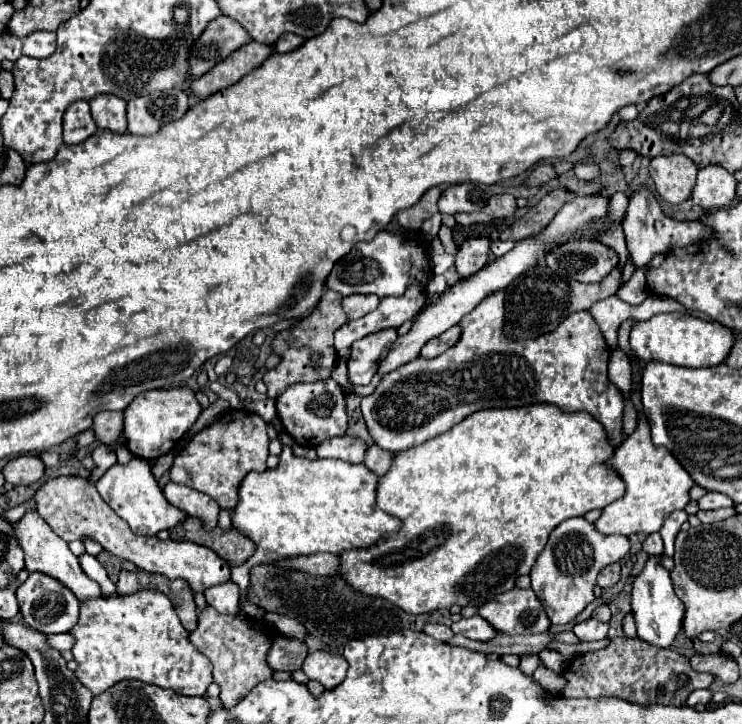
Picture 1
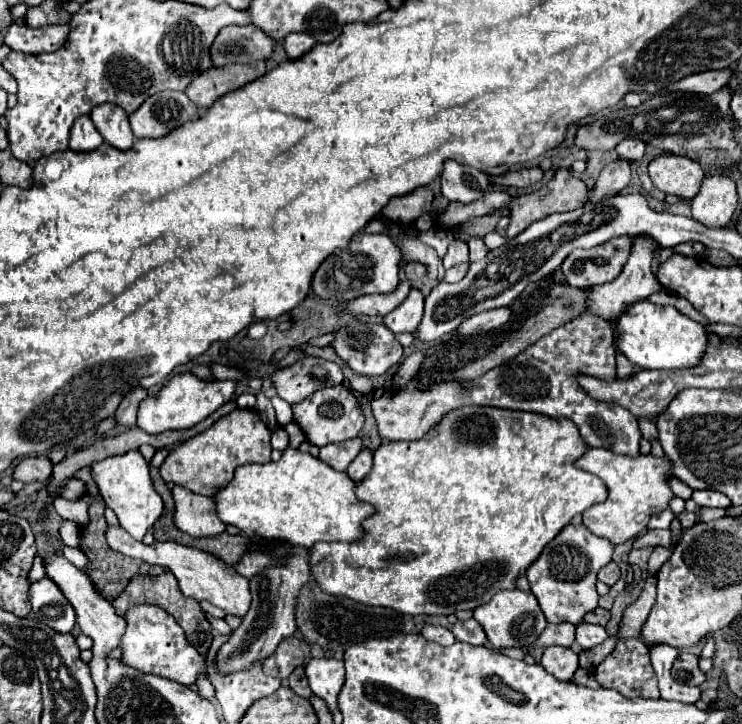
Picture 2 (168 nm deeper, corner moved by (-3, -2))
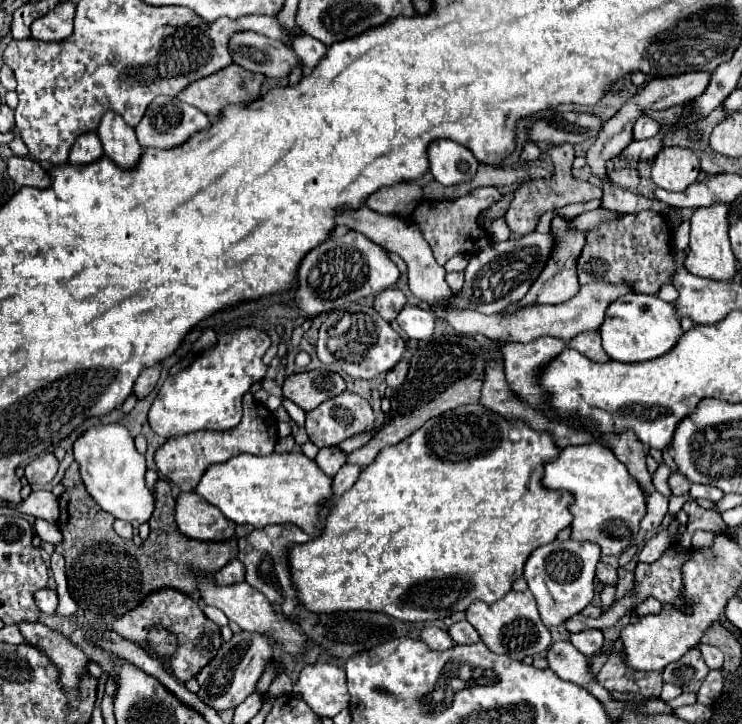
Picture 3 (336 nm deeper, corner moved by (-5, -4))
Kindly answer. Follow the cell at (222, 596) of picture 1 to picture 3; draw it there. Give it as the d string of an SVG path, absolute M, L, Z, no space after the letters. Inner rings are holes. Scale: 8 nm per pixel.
M203 605L203 613L211 619L211 621L215 621L217 625L227 625L227 617L225 617L225 613L221 611L221 609L217 609L217 607L211 607L211 605Z

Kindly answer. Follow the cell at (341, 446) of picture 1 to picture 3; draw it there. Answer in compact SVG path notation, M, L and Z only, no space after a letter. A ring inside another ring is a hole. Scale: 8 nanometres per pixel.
M325 447L325 449L319 449L319 453L315 457L315 463L319 465L319 469L325 475L333 477L345 465L345 459L347 459L347 455L341 449L337 449L337 447Z

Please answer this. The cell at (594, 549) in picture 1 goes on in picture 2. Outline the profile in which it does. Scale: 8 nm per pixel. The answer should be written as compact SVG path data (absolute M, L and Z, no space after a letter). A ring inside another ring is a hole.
M567 525L563 531L543 549L539 559L527 569L531 593L535 593L549 623L573 623L579 625L585 613L597 607L599 595L595 591L597 573L613 557L615 547L607 539L591 535L583 525Z

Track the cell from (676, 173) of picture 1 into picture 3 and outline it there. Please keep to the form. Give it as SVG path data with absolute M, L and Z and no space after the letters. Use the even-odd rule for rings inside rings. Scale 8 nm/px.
M665 147L653 159L651 179L661 189L683 191L693 181L697 181L699 169L701 169L701 161L691 149Z

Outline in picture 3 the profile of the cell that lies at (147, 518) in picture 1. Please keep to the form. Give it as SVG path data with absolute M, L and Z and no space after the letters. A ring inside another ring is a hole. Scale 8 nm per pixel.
M109 423L89 427L73 443L73 455L79 463L85 489L103 511L111 513L117 519L131 521L133 525L149 521L155 507L155 499L145 485L145 457L135 449L133 437L123 425Z

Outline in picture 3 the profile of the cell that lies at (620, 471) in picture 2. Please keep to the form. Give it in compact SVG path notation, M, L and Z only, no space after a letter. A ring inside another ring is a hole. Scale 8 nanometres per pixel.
M587 443L587 445L569 445L559 451L559 455L545 463L545 471L541 477L541 483L545 489L565 489L573 495L573 503L569 505L569 511L573 515L571 521L571 539L573 541L591 541L601 547L603 555L619 555L631 545L631 537L639 533L639 523L645 515L645 495L637 481L629 477L625 465L613 455L611 449L599 445L599 443Z

